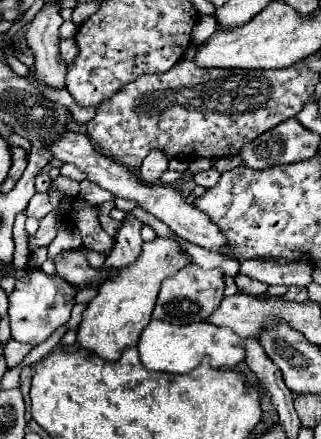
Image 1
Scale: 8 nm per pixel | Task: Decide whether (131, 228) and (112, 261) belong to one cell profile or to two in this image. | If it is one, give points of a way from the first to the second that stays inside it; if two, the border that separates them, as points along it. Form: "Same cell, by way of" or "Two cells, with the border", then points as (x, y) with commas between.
Same cell, by way of (121, 237)

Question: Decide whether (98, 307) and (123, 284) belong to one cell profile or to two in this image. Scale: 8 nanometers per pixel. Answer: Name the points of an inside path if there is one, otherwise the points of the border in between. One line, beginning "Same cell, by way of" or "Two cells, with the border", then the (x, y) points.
Same cell, by way of (111, 296)

